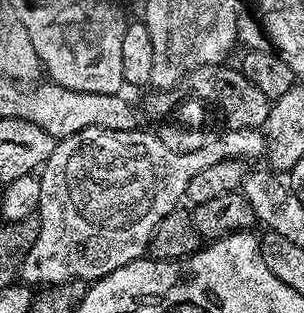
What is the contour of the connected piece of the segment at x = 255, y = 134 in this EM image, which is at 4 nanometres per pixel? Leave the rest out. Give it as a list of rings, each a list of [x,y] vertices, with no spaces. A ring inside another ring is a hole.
[[[87,127],[86,130],[79,131],[78,134],[70,135],[59,139],[55,149],[51,152],[50,158],[44,164],[40,177],[40,194],[41,199],[38,209],[40,218],[40,229],[38,230],[38,242],[34,242],[34,246],[30,246],[30,254],[26,254],[26,258],[20,267],[19,279],[29,286],[47,286],[49,284],[61,284],[67,280],[87,280],[95,282],[101,280],[106,274],[114,274],[114,270],[118,270],[122,266],[126,266],[130,262],[141,259],[147,253],[148,244],[152,240],[154,230],[158,226],[158,222],[162,222],[162,218],[166,218],[166,214],[177,211],[179,200],[183,201],[186,197],[186,186],[190,186],[190,178],[194,178],[194,174],[198,174],[206,166],[206,162],[215,162],[217,160],[239,160],[241,162],[249,162],[248,160],[256,160],[265,155],[266,137],[263,131],[255,128],[247,128],[246,130],[223,130],[224,132],[216,135],[214,138],[207,137],[200,149],[187,154],[179,154],[179,152],[171,151],[161,143],[160,139],[153,131],[142,131],[142,128],[135,128],[130,131],[118,130],[102,130],[101,127]]]

